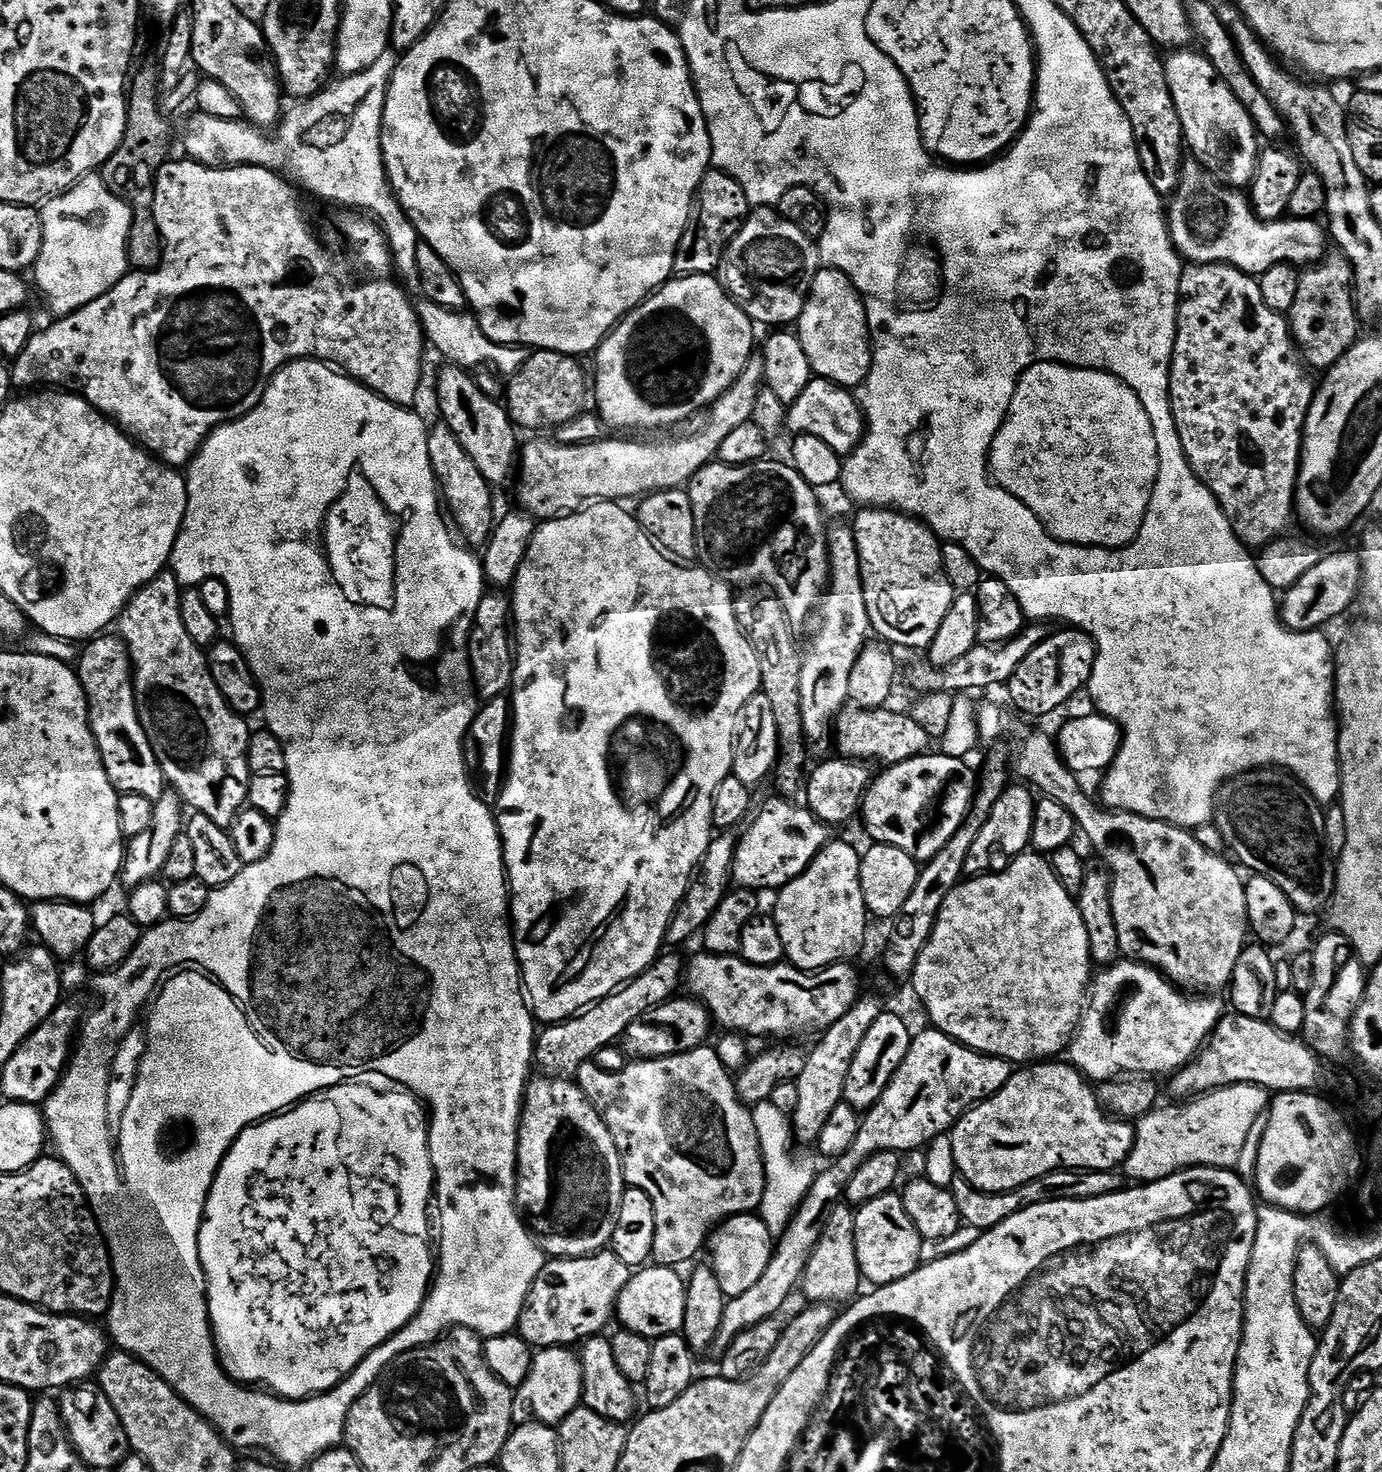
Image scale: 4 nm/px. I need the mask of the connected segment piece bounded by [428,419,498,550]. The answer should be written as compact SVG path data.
M440 419L429 427L428 445L430 446L432 469L442 493L443 503L450 516L450 511L452 511L451 519L454 524L454 519L456 519L456 524L460 527L461 534L464 535L463 543L473 550L483 549L492 537L494 521L498 516L498 513L496 514L492 509L493 485L489 484L482 470L478 470L474 458L470 458L470 454L462 450L462 442L454 438L454 430L450 430L450 426L446 426L444 420Z

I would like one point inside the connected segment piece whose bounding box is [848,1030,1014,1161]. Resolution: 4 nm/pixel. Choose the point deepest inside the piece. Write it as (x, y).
(936, 1084)

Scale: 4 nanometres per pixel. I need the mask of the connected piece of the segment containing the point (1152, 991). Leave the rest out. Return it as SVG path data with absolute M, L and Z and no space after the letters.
M1121 959L1115 966L1105 967L1100 973L1095 977L1094 989L1080 1027L1066 1048L1066 1056L1072 1067L1078 1069L1089 1081L1112 1082L1125 1074L1139 1074L1144 1078L1171 1077L1196 1059L1222 1019L1222 1011L1212 1001L1215 999L1193 998L1185 994L1151 964L1139 959Z

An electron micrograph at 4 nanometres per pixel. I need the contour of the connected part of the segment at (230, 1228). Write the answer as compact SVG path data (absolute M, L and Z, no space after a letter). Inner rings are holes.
M362 1069L355 1076L349 1076L345 1081L336 1081L335 1084L326 1084L326 1096L324 1098L314 1098L298 1104L298 1110L290 1112L280 1112L276 1116L270 1116L262 1122L260 1116L248 1121L246 1124L246 1134L238 1141L236 1152L230 1154L230 1160L226 1162L222 1170L222 1182L220 1182L220 1196L218 1196L218 1184L214 1184L214 1196L210 1202L210 1222L206 1230L200 1230L204 1235L202 1250L204 1250L204 1262L206 1262L206 1326L209 1329L209 1339L214 1342L213 1359L216 1359L218 1370L221 1371L225 1379L233 1382L238 1390L243 1390L262 1398L275 1398L283 1404L293 1404L293 1402L304 1402L313 1400L319 1396L327 1396L333 1388L343 1384L351 1376L352 1371L359 1366L376 1348L381 1348L391 1336L397 1336L405 1326L412 1323L412 1320L422 1310L424 1301L430 1295L430 1289L434 1284L434 1277L438 1271L438 1256L434 1251L440 1246L440 1218L442 1216L441 1198L439 1197L439 1175L438 1165L435 1164L434 1153L430 1151L431 1139L435 1136L436 1112L434 1106L427 1101L423 1093L416 1091L410 1084L405 1084L404 1080L388 1078L386 1074L379 1073L378 1070Z

